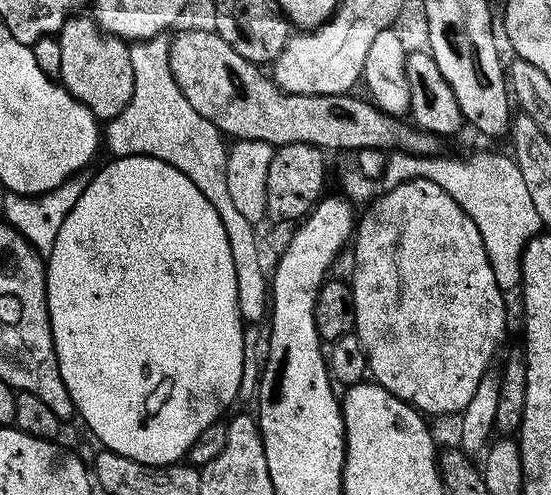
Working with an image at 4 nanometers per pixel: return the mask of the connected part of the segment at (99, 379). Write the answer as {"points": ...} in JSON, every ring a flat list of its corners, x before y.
{"points":[[129,155,123,159,114,157,109,161,111,163,107,167,100,168,91,177,90,183,88,179,88,182,83,186,80,193,80,201,76,201,76,205,72,205,72,213,68,213,68,217,64,217,64,225,60,225,60,233,56,233,56,245,52,249,50,256,45,260,46,304,48,305,48,313,50,314,50,328,52,329,52,337,54,338,56,357,60,365,60,377,72,397,77,418,79,420,82,418,86,422,87,429,102,442,101,446,105,450,115,451,132,461,143,463,149,467,168,467,185,460,190,447,200,437,200,433,203,433,209,426,217,424,222,419,222,410,230,402,233,404,238,397,241,370,244,369,244,341,242,340,244,324,242,314,238,308,238,302,236,301,236,264,232,261,232,249,228,246,231,236,228,233,224,233,224,221,220,221,220,213,216,213,216,209,212,209,208,197,204,197,204,193,200,193,200,189,196,189,196,185,192,185,192,181,188,181,188,177,184,177,184,173,180,173,180,169,176,169,156,157,148,157,147,155]]}

